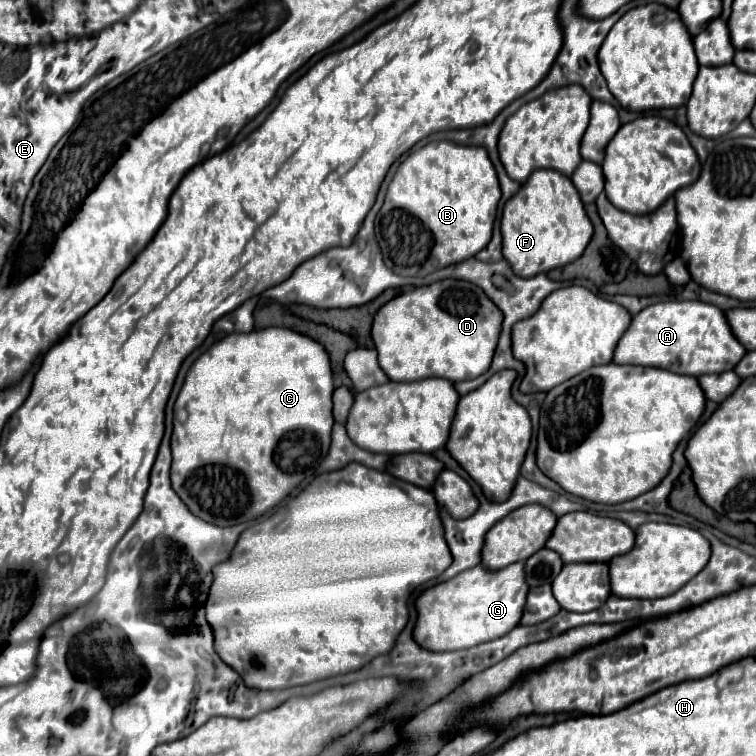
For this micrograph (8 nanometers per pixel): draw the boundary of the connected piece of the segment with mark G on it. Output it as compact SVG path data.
M514 563L498 571L486 569L484 565L466 569L464 573L426 589L418 597L414 637L432 651L458 651L494 641L520 623L528 591L524 563Z

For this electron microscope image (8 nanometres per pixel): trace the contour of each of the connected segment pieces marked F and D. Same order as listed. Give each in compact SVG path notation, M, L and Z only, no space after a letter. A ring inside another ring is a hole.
M538 169L522 189L506 201L502 211L502 255L520 277L534 277L576 261L594 235L592 221L580 193L568 175L554 169Z
M444 279L388 301L374 317L372 339L390 381L442 377L458 383L476 379L490 367L500 331L502 311L478 285Z

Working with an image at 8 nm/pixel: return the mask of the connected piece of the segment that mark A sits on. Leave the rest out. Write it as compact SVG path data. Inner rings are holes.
M666 301L666 303L654 303L642 309L638 315L632 317L632 325L624 333L624 337L618 343L618 349L614 353L614 363L620 365L644 365L644 367L662 367L674 373L722 373L732 371L740 357L746 355L746 349L736 341L728 319L722 309L716 305L704 303L704 301Z

